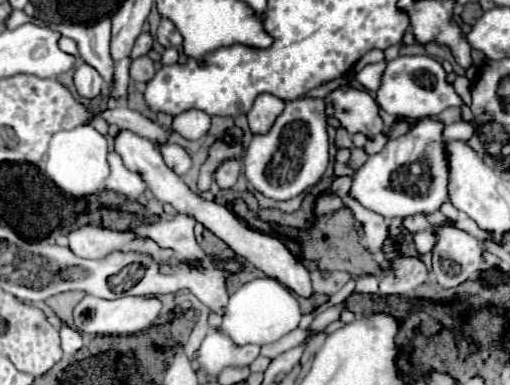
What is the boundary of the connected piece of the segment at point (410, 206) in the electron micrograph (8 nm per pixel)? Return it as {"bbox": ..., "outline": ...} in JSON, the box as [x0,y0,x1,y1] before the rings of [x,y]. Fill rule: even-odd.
{"bbox":[350,117,448,217],"outline":[[[434,117],[420,119],[410,131],[396,139],[388,139],[384,149],[376,155],[370,155],[368,161],[356,169],[352,177],[352,191],[350,195],[358,199],[366,209],[380,213],[382,217],[410,217],[410,215],[430,215],[436,213],[442,203],[448,201],[448,155],[446,155],[446,141],[442,137],[444,123]],[[414,161],[426,161],[432,175],[430,191],[424,195],[416,195],[410,189],[402,189],[396,185],[394,175],[404,171]]]}

